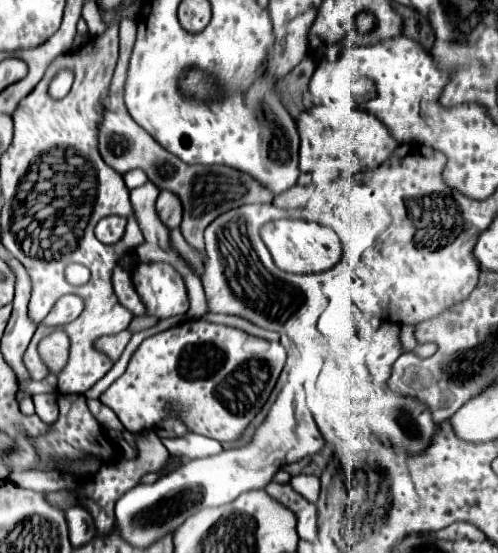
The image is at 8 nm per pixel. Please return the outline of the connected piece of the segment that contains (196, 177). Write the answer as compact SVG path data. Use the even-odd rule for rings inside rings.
M130 27L130 31L124 31L124 35L120 37L120 59L118 59L116 73L110 85L110 99L106 101L104 121L100 125L100 155L106 161L106 165L110 165L120 175L128 173L130 169L142 169L146 171L148 179L156 187L168 189L174 195L178 195L184 207L182 225L180 225L182 235L194 249L204 253L204 229L208 227L210 221L246 203L272 203L272 195L256 179L232 167L226 167L226 165L196 165L194 167L194 165L180 161L176 155L168 153L162 145L158 145L154 137L130 117L124 105L124 83L126 83L126 71L128 71L128 61L130 61L134 41L136 41L136 27Z

